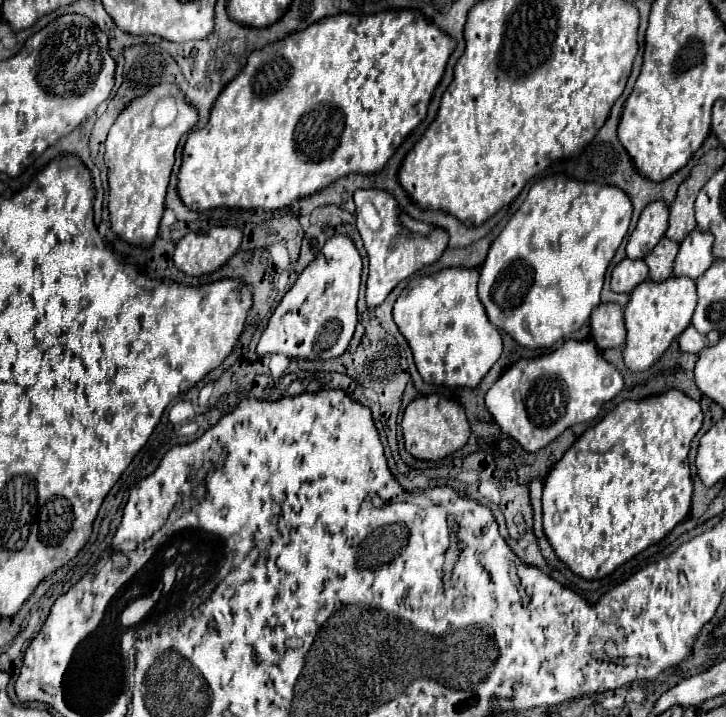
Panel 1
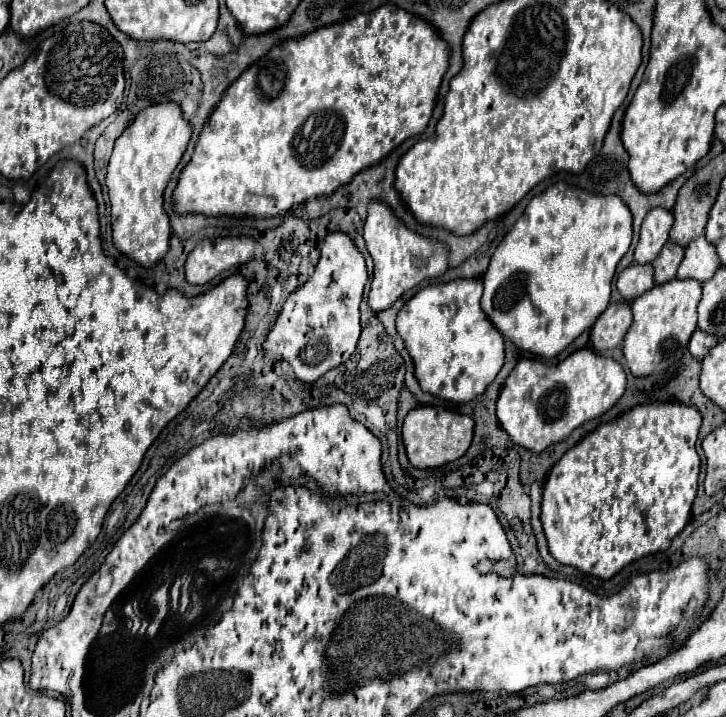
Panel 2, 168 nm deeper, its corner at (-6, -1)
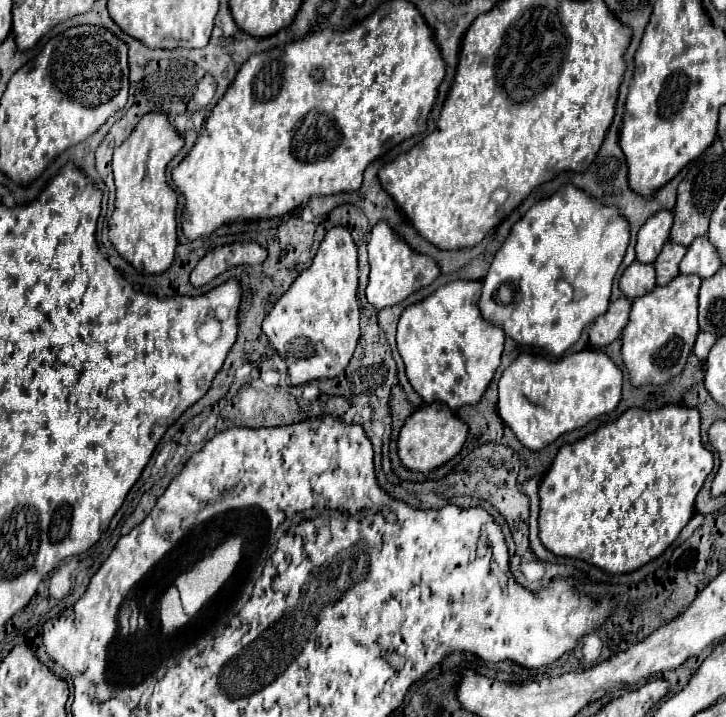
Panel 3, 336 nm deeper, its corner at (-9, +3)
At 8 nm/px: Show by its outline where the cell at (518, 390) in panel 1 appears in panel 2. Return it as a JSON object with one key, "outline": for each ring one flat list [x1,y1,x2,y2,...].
{"outline":[[580,348,568,358,544,364,524,358,506,378,496,402,496,416,510,438,532,452,542,452,550,444,564,440,580,424,602,416,610,410,626,390,626,374,622,366,606,356,598,356,590,348]]}

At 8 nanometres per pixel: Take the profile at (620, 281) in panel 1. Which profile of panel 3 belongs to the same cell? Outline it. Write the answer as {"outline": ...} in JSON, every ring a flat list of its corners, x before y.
{"outline":[[633,262,623,272,623,276,619,278,619,288,629,300,649,294,655,288,655,268,653,268,653,264]]}

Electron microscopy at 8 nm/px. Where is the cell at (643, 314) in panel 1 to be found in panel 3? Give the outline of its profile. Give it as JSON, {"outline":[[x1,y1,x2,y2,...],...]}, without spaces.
{"outline":[[679,274,665,286,657,286,653,292,633,300,631,320,627,322,621,338,621,358,635,388,661,386,675,378,687,364,687,356,693,350,699,334,697,324,697,292,701,286,699,276]]}

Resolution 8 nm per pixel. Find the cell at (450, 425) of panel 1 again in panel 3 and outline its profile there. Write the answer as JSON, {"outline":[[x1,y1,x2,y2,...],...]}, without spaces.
{"outline":[[433,402,417,408,403,424,397,438,397,452,401,464,413,472,429,472,449,462,465,444,467,424,461,422,443,402]]}

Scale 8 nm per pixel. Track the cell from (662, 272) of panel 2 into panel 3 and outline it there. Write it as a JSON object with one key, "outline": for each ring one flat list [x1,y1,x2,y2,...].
{"outline":[[667,242,663,246,661,254,653,262,655,272,657,272,657,286,665,286,679,274,679,262,683,260,685,252,687,252,687,248,681,244,675,244,675,242]]}

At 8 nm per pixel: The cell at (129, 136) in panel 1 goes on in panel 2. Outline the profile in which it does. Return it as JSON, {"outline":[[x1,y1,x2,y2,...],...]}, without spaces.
{"outline":[[164,102,138,112,134,122,116,138,106,174,112,206,112,238,122,254,142,266,154,266,168,250,170,224,162,196,190,136,192,126,182,116,180,106,176,102]]}

